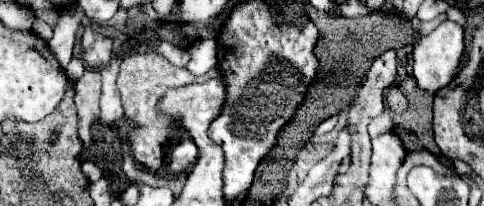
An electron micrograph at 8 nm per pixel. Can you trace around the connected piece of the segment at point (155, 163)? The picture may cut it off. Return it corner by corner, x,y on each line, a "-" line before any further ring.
137,54
137,56
125,58
125,62
121,64
121,74
117,78
117,84
121,84
121,98
123,98
125,116
129,116
129,119
135,124
139,124
139,129
131,131
127,137
128,142
131,142
131,146
133,146
133,158
137,162
147,166
149,170
159,170
163,164
163,144
169,138
171,122
159,114
157,102
167,92
167,88
185,86
195,80
203,82
203,80
209,80
215,76
219,76
217,68
213,72
209,72
205,78
195,78
185,68
173,66
161,54

